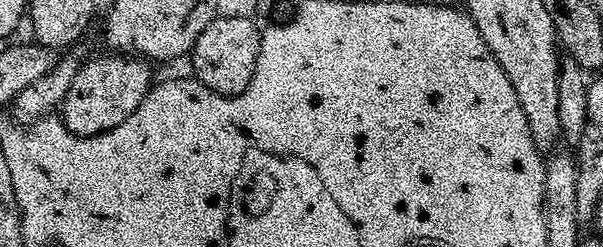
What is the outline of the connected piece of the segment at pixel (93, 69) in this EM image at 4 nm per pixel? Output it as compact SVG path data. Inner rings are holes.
M122 53L106 55L80 65L73 85L63 99L61 119L75 136L99 136L120 125L136 112L153 86L152 65L146 59Z

